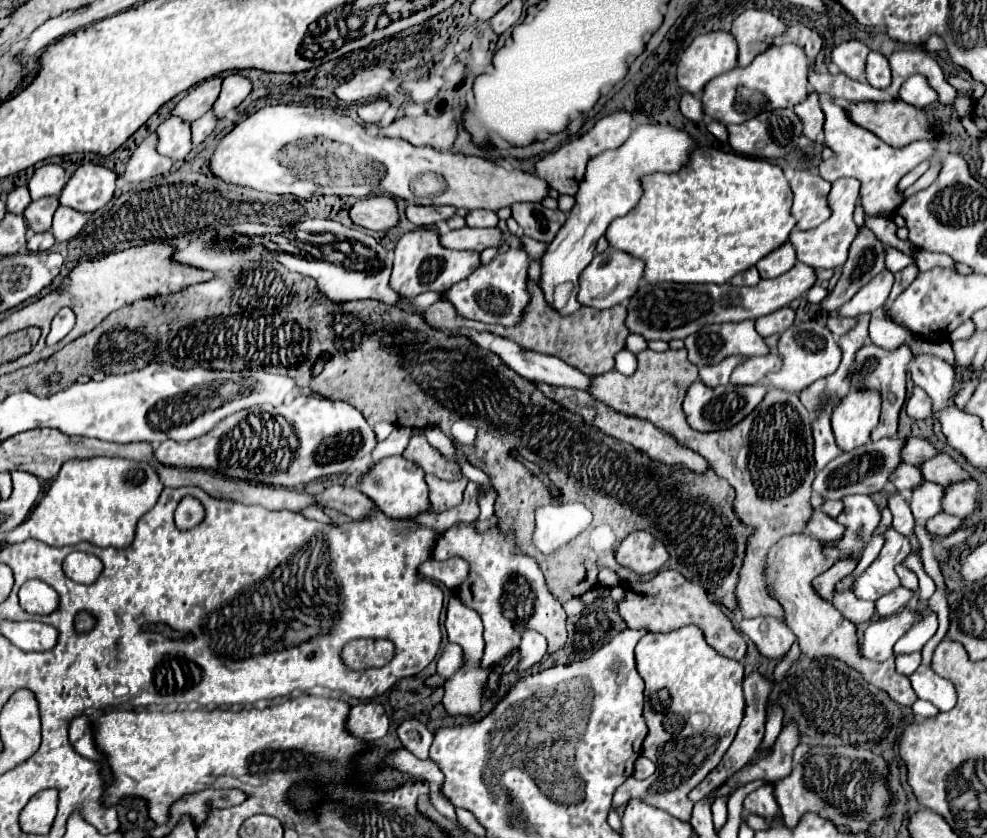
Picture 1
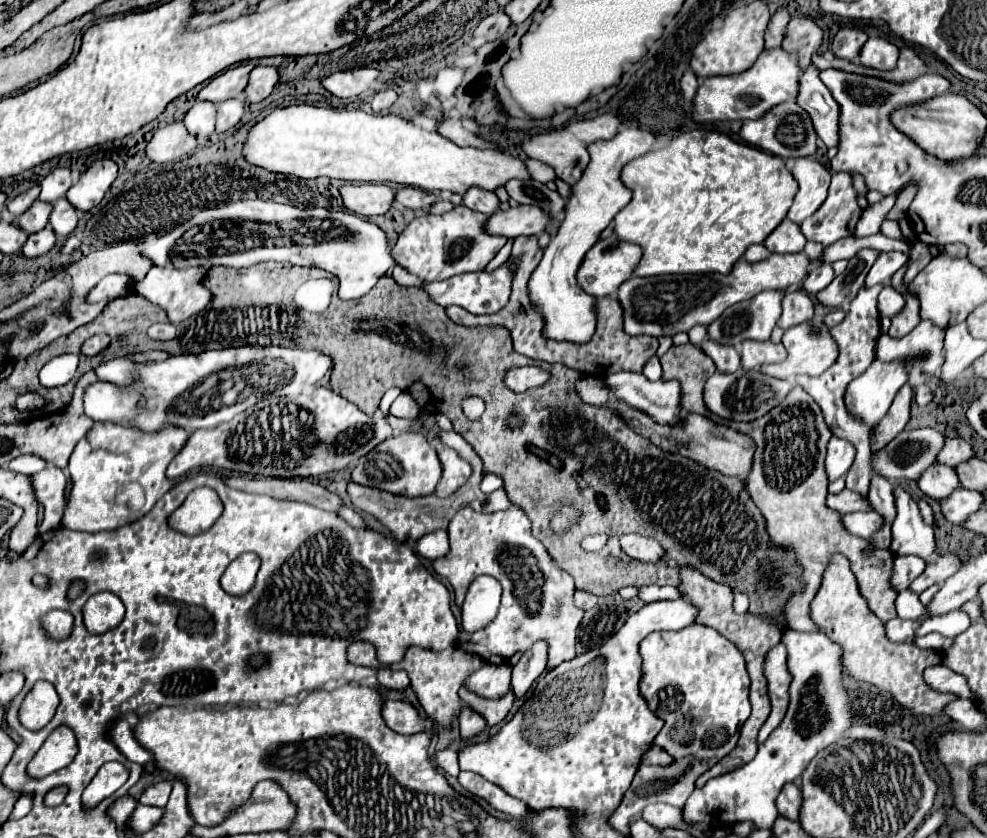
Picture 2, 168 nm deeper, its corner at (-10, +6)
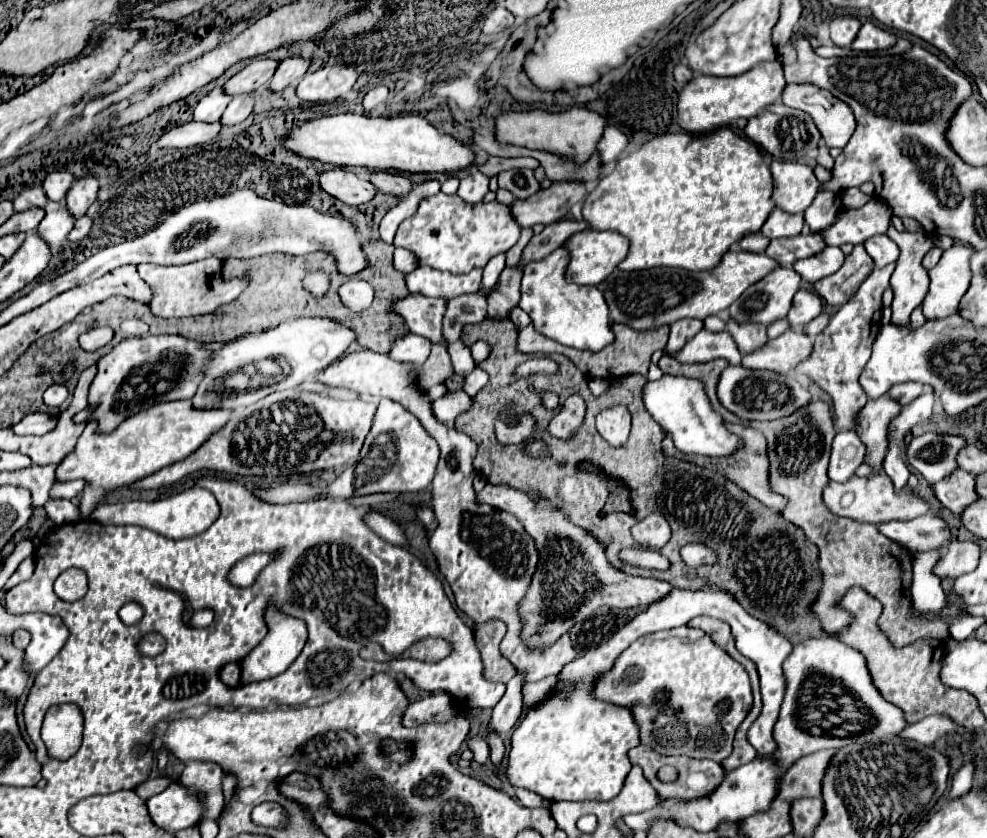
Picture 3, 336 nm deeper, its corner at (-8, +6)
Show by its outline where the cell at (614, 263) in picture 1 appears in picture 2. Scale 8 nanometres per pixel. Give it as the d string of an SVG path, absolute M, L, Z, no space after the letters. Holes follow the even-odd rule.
M612 234L610 238L604 238L604 240L598 240L590 250L588 254L584 256L580 268L578 268L578 284L580 288L590 294L590 296L596 296L596 298L602 298L602 296L608 296L608 294L614 294L618 290L618 286L632 276L634 272L634 266L638 266L638 258L642 256L642 250L638 244L632 244L632 242L624 242L620 240L616 234Z

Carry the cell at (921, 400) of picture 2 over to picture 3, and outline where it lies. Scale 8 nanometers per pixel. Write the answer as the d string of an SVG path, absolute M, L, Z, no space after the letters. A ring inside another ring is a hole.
M904 382L904 384L896 384L890 388L888 396L898 400L902 406L908 406L908 402L912 402L912 398L918 398L922 394L924 386L920 382Z

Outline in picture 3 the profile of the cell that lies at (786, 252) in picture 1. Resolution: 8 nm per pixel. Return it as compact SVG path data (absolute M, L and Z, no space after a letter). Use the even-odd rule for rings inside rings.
M776 208L774 214L768 218L768 222L762 226L762 234L770 240L794 238L800 234L802 226L804 226L802 214L788 214L788 212Z

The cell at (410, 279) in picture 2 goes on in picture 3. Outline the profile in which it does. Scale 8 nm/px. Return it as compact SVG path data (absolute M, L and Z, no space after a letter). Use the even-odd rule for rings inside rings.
M396 248L394 250L394 266L396 270L400 270L402 274L410 274L412 270L416 270L416 256L412 256L412 252L404 250L404 248Z

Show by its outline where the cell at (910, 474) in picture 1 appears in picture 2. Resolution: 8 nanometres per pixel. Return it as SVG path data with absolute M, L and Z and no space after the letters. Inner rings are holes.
M934 464L930 466L930 470L926 470L926 474L922 474L922 478L918 480L918 486L928 498L934 498L940 502L948 498L956 488L960 488L960 480L954 468Z

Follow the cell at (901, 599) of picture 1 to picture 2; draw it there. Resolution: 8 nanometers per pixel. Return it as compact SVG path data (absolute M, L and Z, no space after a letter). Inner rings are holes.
M948 552L948 554L942 554L942 556L936 556L928 566L926 570L910 584L910 590L914 590L916 594L924 592L928 586L932 584L942 584L946 582L946 578L950 578L958 568L962 566L962 560L960 556Z

